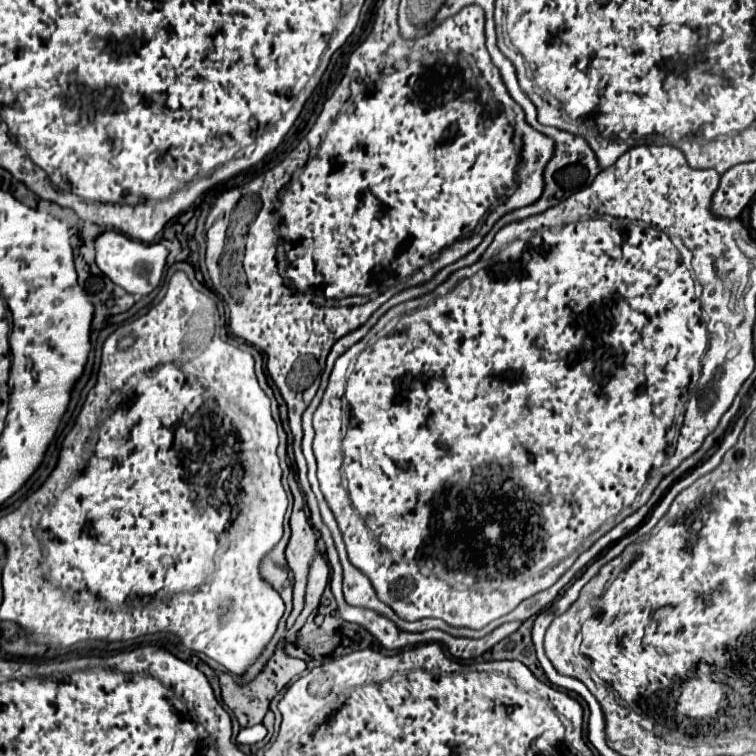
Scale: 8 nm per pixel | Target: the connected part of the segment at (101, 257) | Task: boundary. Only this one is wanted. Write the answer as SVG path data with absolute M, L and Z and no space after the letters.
M108 230L96 238L96 264L98 268L118 286L134 296L148 296L158 284L164 274L166 264L166 248L162 244L144 244L138 240L130 240L120 232Z

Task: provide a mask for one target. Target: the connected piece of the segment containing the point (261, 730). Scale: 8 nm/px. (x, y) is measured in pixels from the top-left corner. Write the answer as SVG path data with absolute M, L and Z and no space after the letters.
M258 724L258 726L252 726L252 728L242 728L236 736L236 742L238 744L256 744L264 736L266 736L266 728L264 728L264 724Z

